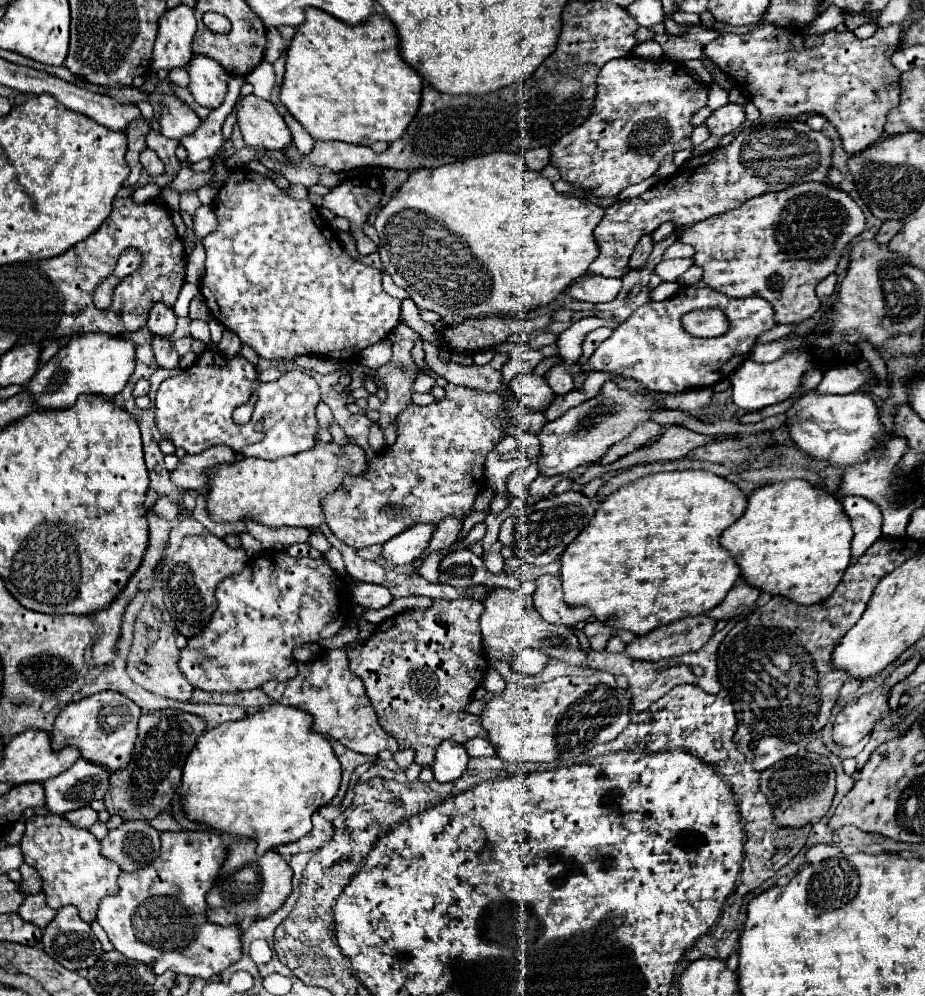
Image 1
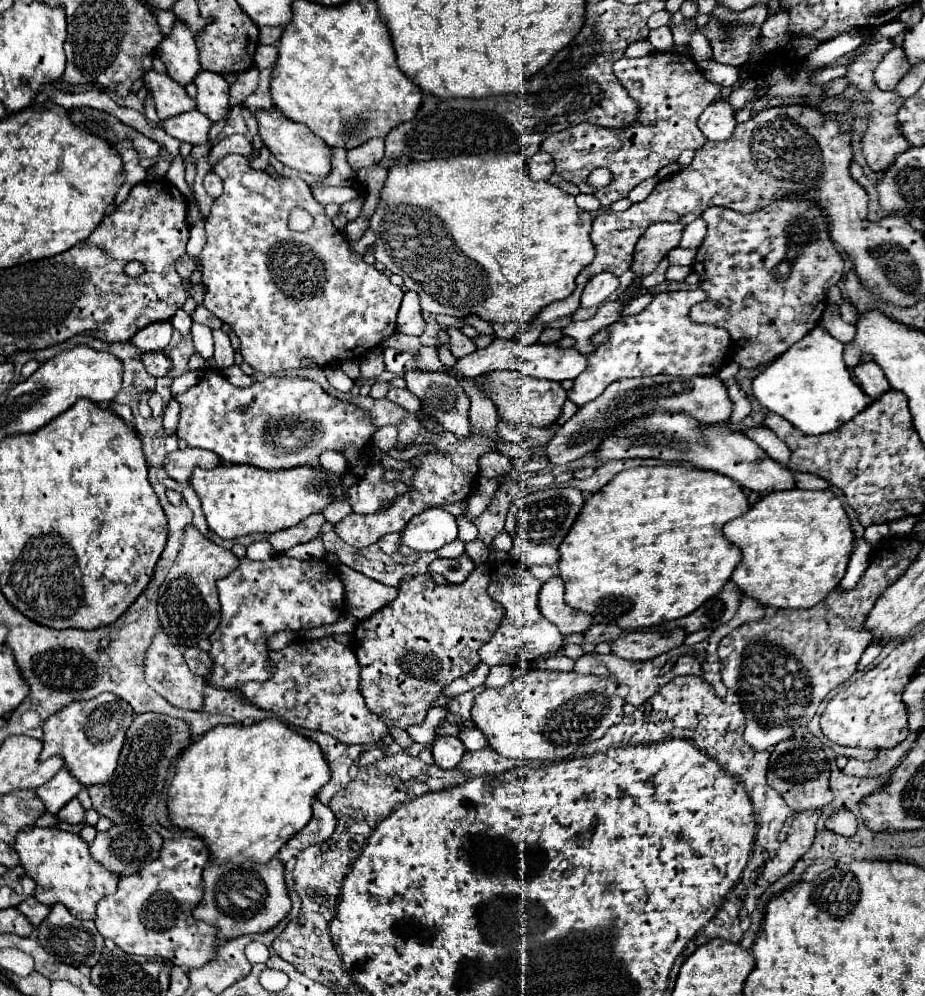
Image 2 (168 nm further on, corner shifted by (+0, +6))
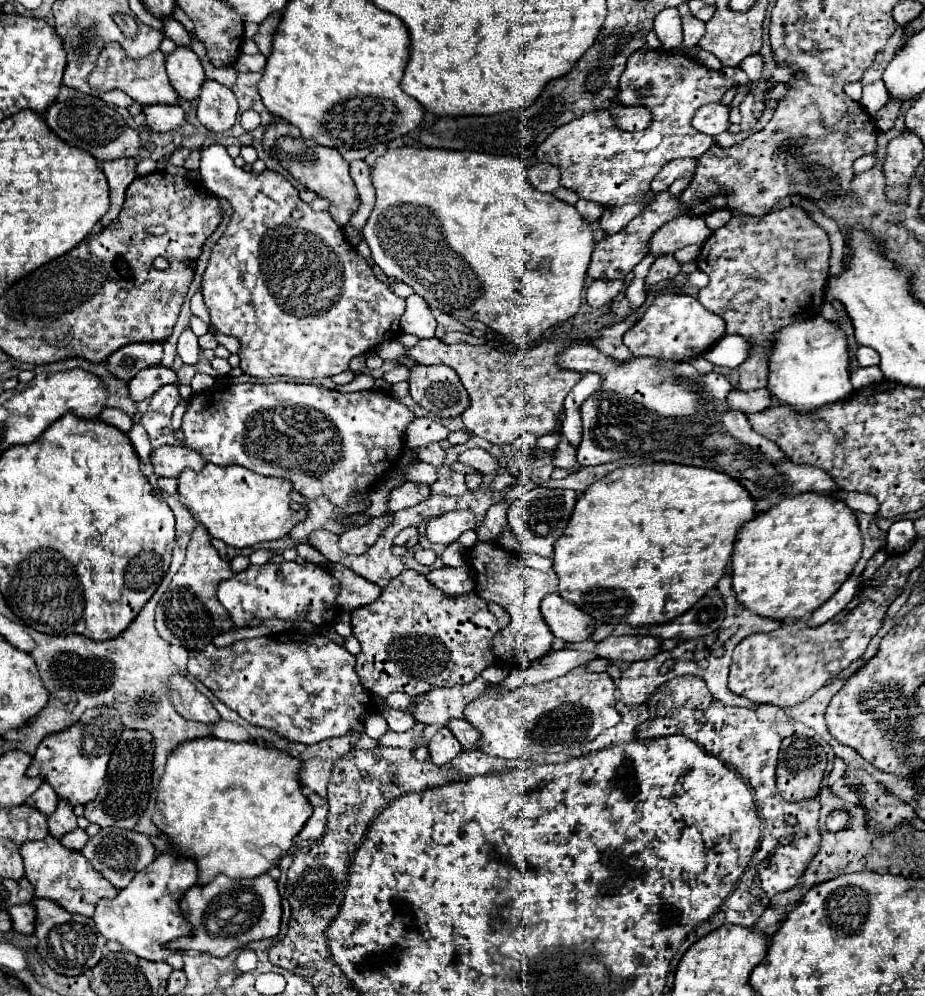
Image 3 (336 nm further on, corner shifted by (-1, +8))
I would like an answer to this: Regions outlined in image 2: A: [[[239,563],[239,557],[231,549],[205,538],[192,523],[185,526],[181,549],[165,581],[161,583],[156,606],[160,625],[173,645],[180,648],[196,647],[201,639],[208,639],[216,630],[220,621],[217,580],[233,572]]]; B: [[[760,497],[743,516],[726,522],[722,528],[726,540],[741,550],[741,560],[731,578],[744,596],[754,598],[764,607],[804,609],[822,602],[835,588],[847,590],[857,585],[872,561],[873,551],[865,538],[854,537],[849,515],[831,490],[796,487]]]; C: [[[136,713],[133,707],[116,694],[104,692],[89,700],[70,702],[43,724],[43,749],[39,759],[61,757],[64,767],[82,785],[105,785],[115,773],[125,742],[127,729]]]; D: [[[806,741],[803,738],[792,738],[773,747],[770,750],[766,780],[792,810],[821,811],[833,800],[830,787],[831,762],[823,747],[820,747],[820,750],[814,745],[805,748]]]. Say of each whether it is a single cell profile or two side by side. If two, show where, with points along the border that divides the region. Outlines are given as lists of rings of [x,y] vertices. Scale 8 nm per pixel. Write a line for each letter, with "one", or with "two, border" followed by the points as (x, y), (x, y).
A: one
B: two, border (856, 539), (853, 542), (847, 565), (838, 584), (839, 586)
C: one
D: one

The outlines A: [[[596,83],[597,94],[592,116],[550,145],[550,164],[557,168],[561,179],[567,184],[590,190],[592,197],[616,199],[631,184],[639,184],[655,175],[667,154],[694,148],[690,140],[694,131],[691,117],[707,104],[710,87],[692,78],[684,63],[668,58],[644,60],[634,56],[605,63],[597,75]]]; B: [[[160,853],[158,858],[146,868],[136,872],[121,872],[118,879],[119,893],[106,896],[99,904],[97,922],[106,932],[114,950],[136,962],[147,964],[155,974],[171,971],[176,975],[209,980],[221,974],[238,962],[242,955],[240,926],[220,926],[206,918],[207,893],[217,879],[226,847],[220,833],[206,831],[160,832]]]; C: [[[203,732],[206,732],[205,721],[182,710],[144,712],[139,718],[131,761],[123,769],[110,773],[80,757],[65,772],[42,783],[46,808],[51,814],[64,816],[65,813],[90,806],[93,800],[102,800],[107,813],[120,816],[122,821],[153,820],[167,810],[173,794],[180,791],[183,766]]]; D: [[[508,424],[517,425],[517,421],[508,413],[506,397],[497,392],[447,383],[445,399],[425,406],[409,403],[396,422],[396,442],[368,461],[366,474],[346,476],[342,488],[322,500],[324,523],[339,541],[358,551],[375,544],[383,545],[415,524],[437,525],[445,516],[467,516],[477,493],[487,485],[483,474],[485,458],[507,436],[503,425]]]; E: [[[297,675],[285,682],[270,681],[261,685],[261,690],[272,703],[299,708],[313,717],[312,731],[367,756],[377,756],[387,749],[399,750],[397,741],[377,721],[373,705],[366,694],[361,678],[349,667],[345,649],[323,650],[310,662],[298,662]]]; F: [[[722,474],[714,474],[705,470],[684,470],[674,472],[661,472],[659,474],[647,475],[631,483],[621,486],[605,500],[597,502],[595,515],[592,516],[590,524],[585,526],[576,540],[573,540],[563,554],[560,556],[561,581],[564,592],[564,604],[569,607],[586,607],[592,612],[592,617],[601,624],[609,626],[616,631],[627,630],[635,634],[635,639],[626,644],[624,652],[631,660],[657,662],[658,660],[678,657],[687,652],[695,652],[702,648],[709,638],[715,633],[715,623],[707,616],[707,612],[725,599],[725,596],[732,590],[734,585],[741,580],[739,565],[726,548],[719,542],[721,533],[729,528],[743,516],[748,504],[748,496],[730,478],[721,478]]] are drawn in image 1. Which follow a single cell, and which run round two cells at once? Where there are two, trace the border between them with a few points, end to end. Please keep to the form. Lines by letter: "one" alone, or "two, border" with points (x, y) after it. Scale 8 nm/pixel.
A: one
B: one
C: two, border (110, 773), (108, 787), (102, 800)
D: one
E: one
F: two, border (706, 615), (701, 613), (676, 619), (636, 637)

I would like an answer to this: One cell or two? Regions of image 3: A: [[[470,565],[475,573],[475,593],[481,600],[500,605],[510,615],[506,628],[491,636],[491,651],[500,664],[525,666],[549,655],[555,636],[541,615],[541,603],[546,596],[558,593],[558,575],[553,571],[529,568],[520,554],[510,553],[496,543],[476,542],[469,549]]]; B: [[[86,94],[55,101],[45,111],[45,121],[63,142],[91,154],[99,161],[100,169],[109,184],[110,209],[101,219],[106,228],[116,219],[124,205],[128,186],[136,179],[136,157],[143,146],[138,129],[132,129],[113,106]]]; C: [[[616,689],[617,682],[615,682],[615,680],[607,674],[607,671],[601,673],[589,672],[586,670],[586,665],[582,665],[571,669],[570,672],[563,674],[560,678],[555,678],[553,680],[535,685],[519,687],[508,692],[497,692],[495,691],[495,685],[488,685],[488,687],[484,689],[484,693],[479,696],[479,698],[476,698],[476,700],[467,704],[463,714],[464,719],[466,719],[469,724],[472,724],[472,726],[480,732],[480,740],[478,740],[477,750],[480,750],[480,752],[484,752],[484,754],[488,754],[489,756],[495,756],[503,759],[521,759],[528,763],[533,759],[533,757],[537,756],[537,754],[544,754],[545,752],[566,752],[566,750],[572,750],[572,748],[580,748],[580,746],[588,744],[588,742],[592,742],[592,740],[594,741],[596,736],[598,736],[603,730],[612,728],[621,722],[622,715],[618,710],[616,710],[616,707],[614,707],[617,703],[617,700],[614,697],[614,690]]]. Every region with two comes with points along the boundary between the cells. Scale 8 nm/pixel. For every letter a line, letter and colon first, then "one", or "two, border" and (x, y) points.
A: one
B: two, border (133, 157), (122, 156), (99, 163)
C: one

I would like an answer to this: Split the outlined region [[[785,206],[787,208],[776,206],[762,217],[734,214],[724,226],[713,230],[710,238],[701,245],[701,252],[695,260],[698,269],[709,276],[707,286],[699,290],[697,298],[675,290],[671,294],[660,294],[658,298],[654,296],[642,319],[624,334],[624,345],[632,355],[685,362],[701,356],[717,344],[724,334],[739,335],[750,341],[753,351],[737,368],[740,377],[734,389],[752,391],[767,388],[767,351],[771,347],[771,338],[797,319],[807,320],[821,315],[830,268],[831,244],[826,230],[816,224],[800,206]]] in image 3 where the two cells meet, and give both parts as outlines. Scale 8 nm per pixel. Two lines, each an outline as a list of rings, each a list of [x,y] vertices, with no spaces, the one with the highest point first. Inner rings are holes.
[[[776,206],[762,217],[733,215],[724,226],[712,231],[703,245],[695,263],[709,276],[706,287],[700,289],[698,302],[724,320],[727,334],[745,337],[753,345],[749,358],[737,368],[740,377],[736,390],[752,391],[767,388],[768,361],[767,351],[771,347],[771,338],[776,332],[797,319],[807,320],[821,315],[821,306],[825,304],[825,289],[829,277],[831,244],[829,236],[816,224],[800,206]]]
[[[672,290],[671,294],[660,294],[658,298],[654,296],[642,319],[626,331],[623,341],[633,356],[685,362],[701,356],[724,334],[727,334],[726,323],[720,316],[706,310],[697,298]]]

